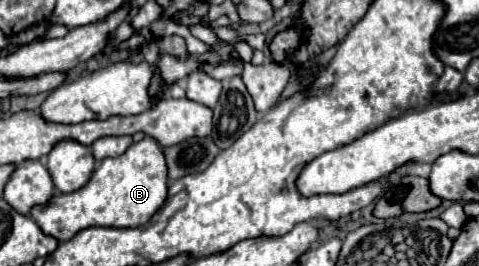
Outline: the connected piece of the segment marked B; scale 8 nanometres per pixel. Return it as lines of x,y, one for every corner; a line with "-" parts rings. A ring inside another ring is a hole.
144,138
132,144
122,156
106,158
94,170
90,182
72,192
54,196
46,206
34,206
32,218
44,234
54,236
58,242
70,240
84,228
108,226
108,228
136,228
146,224
154,212
164,204
168,194
168,166
162,148
154,138

